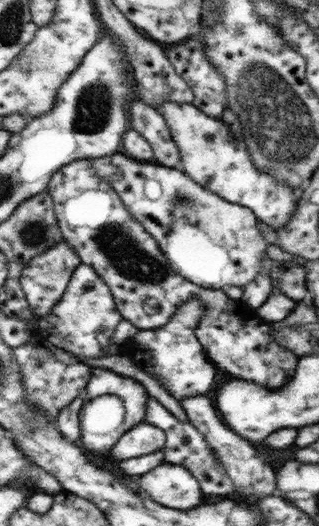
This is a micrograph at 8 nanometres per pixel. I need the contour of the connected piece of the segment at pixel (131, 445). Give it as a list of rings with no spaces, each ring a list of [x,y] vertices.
[[[141,422],[123,433],[111,449],[111,456],[117,462],[127,458],[145,456],[164,448],[165,431],[153,424]]]

